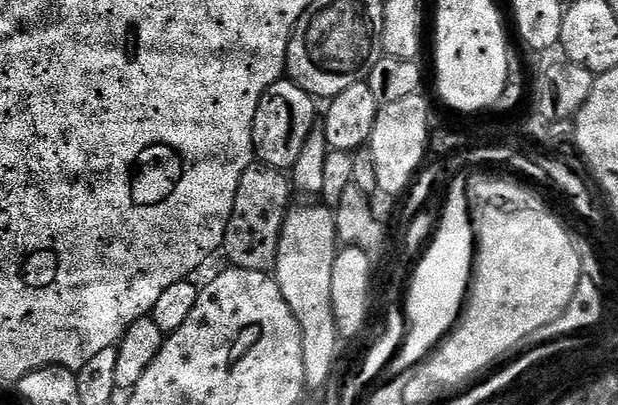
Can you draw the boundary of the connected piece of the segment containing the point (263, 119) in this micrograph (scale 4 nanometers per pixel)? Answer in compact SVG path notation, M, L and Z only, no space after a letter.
M282 79L275 82L263 95L263 99L258 101L255 111L255 123L251 126L251 149L256 160L262 165L269 165L273 169L282 171L292 170L293 165L303 155L303 147L307 144L307 139L313 129L319 125L319 105L318 102L303 87L299 87L294 81Z

